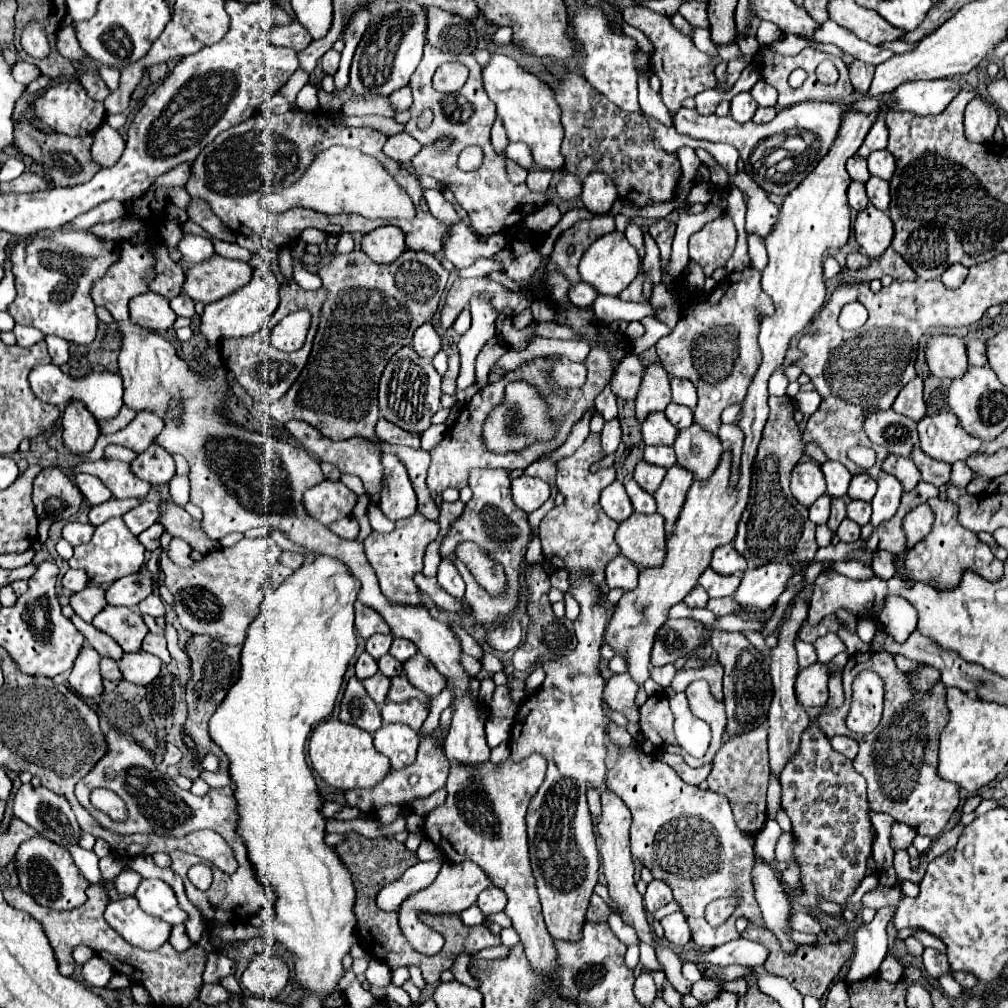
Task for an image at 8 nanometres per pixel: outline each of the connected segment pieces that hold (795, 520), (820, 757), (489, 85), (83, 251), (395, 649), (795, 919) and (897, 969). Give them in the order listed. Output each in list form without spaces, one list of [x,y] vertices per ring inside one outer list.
[[[770,397],[770,417],[762,433],[758,455],[754,459],[754,477],[750,487],[750,501],[742,513],[738,535],[734,539],[736,551],[752,561],[756,567],[764,563],[782,563],[782,561],[812,561],[818,545],[814,541],[814,529],[808,509],[802,507],[790,493],[788,481],[794,465],[804,453],[804,439],[798,425],[792,421],[794,403],[790,397]]]
[[[814,725],[804,729],[800,747],[792,761],[786,763],[780,773],[782,785],[782,809],[792,821],[792,837],[794,837],[794,861],[800,865],[800,891],[790,891],[790,899],[794,905],[808,909],[818,915],[820,901],[830,901],[838,905],[846,905],[848,897],[858,889],[860,881],[868,871],[868,857],[872,853],[874,829],[870,821],[870,807],[866,797],[866,779],[860,777],[850,759],[844,759],[840,751],[832,751],[830,739]]]
[[[492,53],[488,65],[482,67],[482,79],[484,79],[484,91],[494,101],[496,115],[504,123],[508,141],[526,143],[538,167],[560,169],[564,165],[564,157],[560,155],[564,129],[560,123],[560,107],[554,101],[552,89],[544,85],[538,77],[520,69],[518,63],[504,53]]]
[[[88,231],[48,233],[48,239],[24,237],[10,257],[18,295],[8,305],[8,313],[16,323],[36,327],[44,335],[58,335],[78,345],[92,343],[98,317],[90,299],[90,287],[116,263],[118,251],[118,243],[104,241]]]
[[[394,639],[392,641],[392,647],[390,647],[390,655],[396,657],[400,663],[408,661],[410,657],[414,657],[418,651],[416,651],[416,645],[408,639]]]
[[[796,911],[790,915],[790,929],[800,931],[800,933],[820,933],[820,923],[806,911]]]
[[[888,953],[886,959],[884,959],[882,965],[880,965],[880,977],[886,979],[888,983],[896,983],[896,981],[900,979],[902,971],[904,971],[904,967],[900,965],[900,961],[896,961],[896,959],[892,957],[892,953]]]

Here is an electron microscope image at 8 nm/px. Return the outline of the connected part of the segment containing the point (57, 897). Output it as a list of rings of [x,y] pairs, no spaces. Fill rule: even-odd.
[[[34,837],[22,843],[16,853],[16,871],[20,877],[20,889],[44,907],[66,911],[86,901],[86,889],[90,883],[80,875],[80,869],[74,867],[68,849],[52,843],[50,839]]]

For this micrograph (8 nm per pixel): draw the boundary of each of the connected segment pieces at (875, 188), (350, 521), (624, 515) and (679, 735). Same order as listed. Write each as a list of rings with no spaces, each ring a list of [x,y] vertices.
[[[870,177],[868,183],[866,183],[866,191],[868,191],[868,197],[870,197],[872,205],[876,205],[882,211],[888,209],[888,203],[890,203],[888,181],[884,181],[880,177]]]
[[[344,517],[340,521],[336,521],[334,525],[330,525],[330,529],[338,535],[342,535],[344,539],[356,539],[358,537],[358,523],[354,517]]]
[[[614,481],[612,485],[608,485],[602,491],[600,505],[602,505],[604,513],[618,523],[622,523],[624,519],[628,519],[632,515],[632,503],[630,503],[630,499],[624,491],[624,485],[620,481]]]
[[[676,693],[670,699],[670,708],[675,716],[674,732],[680,747],[692,757],[704,757],[711,741],[709,725],[692,714],[686,693]]]

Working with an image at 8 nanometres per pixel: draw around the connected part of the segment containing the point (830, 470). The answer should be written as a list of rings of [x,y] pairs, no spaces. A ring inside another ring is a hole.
[[[828,461],[822,465],[822,471],[826,475],[826,483],[828,483],[828,495],[830,497],[844,497],[848,491],[848,483],[852,479],[852,475],[848,473],[848,469],[842,467],[842,463],[836,461]]]

